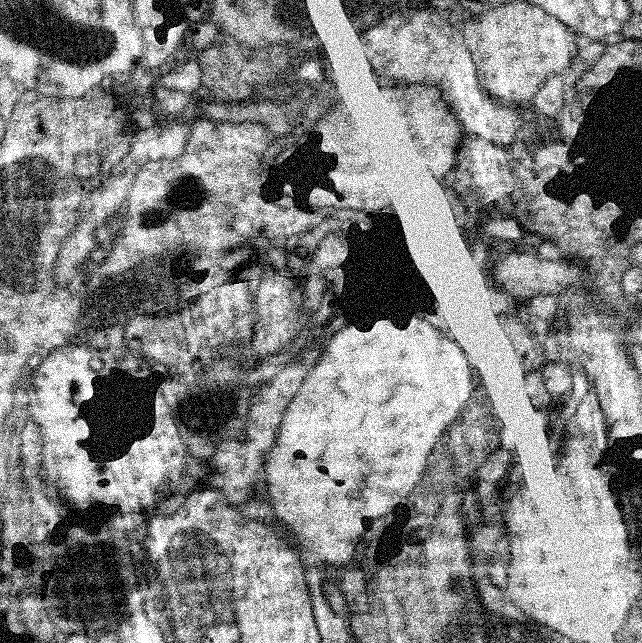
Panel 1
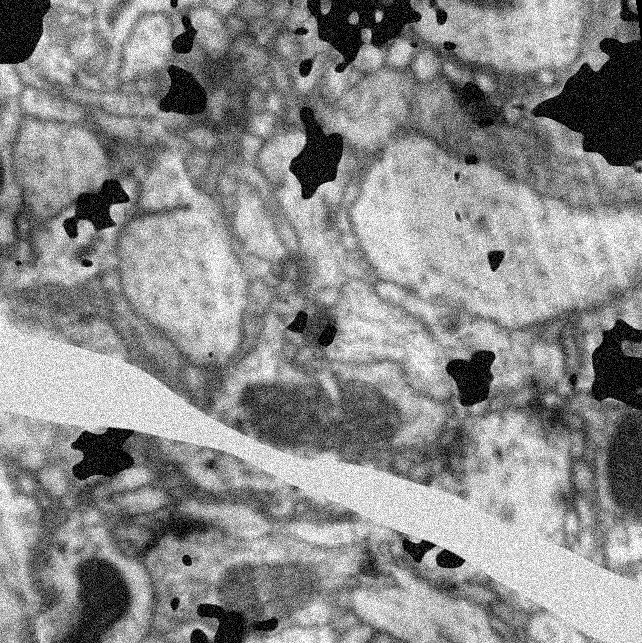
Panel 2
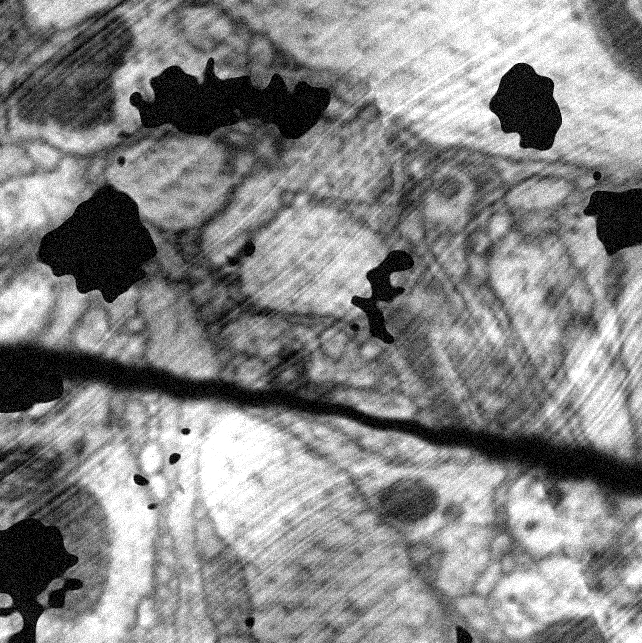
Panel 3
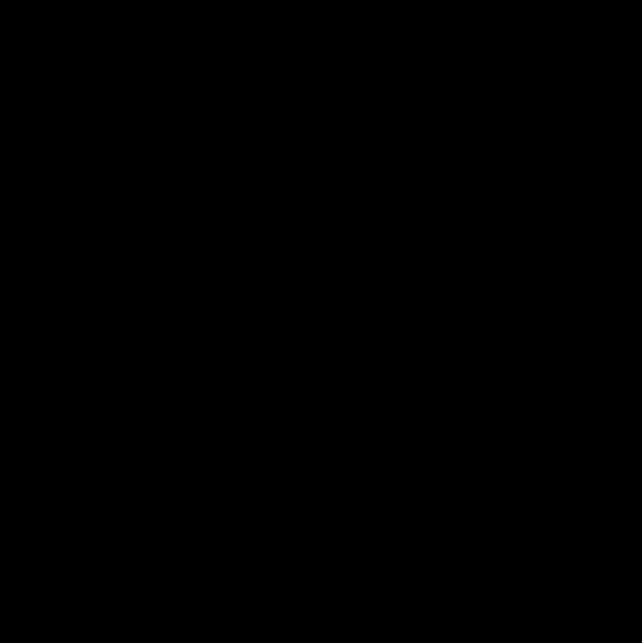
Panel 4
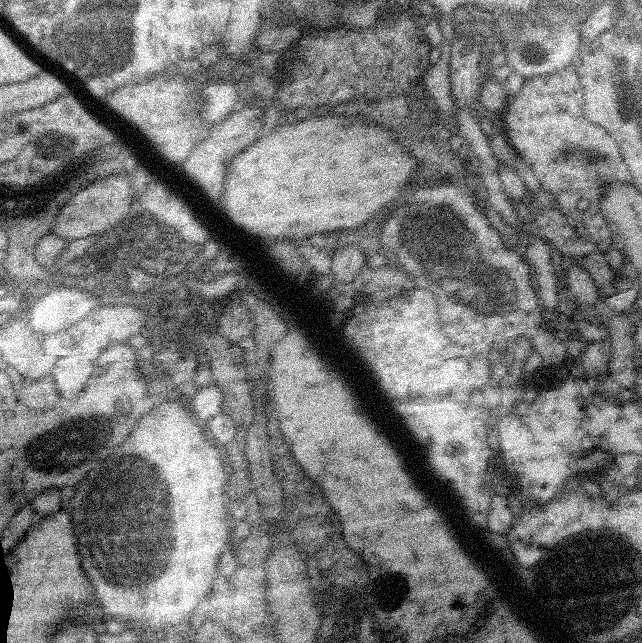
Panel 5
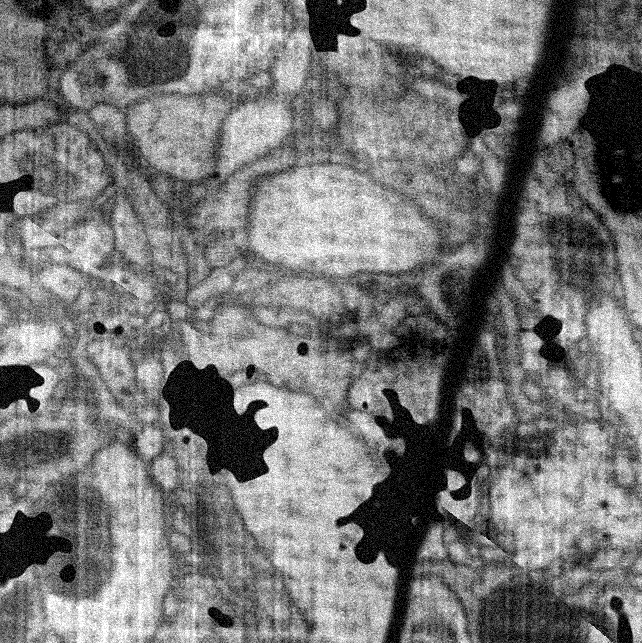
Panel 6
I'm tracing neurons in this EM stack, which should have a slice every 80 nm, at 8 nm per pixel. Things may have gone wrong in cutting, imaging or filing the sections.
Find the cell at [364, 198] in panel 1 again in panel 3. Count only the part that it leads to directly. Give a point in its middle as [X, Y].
[323, 261]

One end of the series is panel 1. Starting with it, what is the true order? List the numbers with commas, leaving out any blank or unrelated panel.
1, 2, 6, 5, 3

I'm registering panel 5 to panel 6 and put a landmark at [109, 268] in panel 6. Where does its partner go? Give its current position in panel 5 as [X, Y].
[136, 224]

